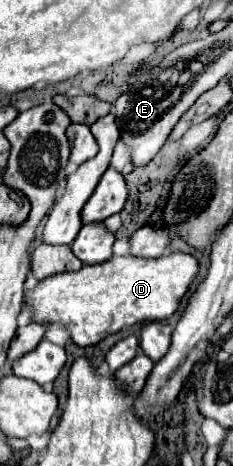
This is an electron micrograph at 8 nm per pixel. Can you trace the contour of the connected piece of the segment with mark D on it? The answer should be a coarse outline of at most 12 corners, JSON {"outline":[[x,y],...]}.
{"outline":[[163,228],[131,234],[131,256],[83,264],[27,292],[31,322],[95,346],[169,318],[195,256],[161,256]]}

